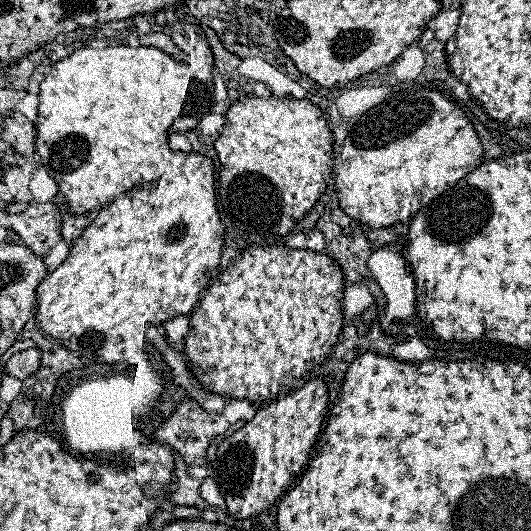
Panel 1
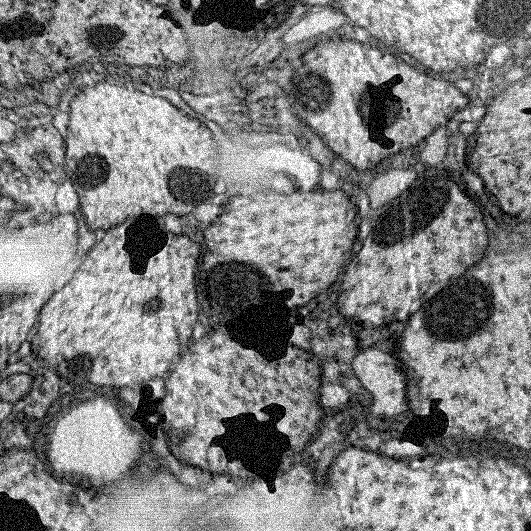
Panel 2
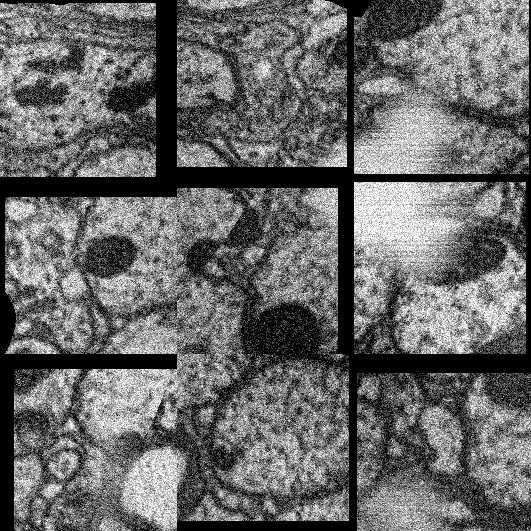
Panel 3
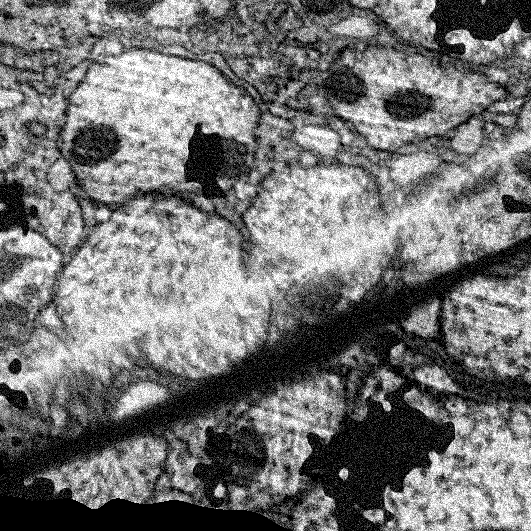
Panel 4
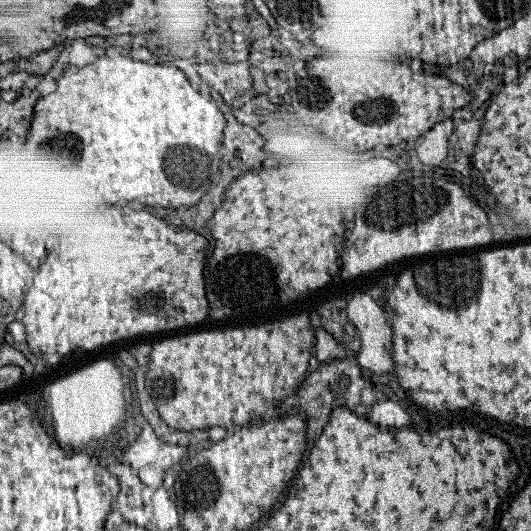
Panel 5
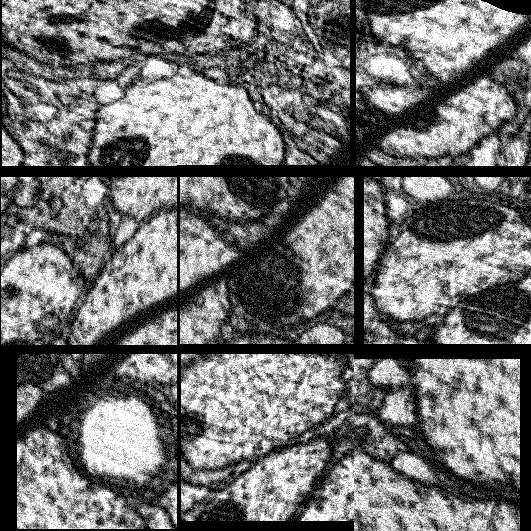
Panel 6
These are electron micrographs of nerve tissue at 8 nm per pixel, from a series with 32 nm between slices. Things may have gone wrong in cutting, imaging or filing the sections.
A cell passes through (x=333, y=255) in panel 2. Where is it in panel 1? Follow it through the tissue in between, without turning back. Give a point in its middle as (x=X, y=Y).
(x=276, y=155)

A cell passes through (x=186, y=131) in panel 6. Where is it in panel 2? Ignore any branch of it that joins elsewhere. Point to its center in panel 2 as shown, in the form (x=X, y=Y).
(x=128, y=152)

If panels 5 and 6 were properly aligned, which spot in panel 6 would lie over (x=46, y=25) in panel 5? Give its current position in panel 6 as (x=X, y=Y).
(x=110, y=37)

